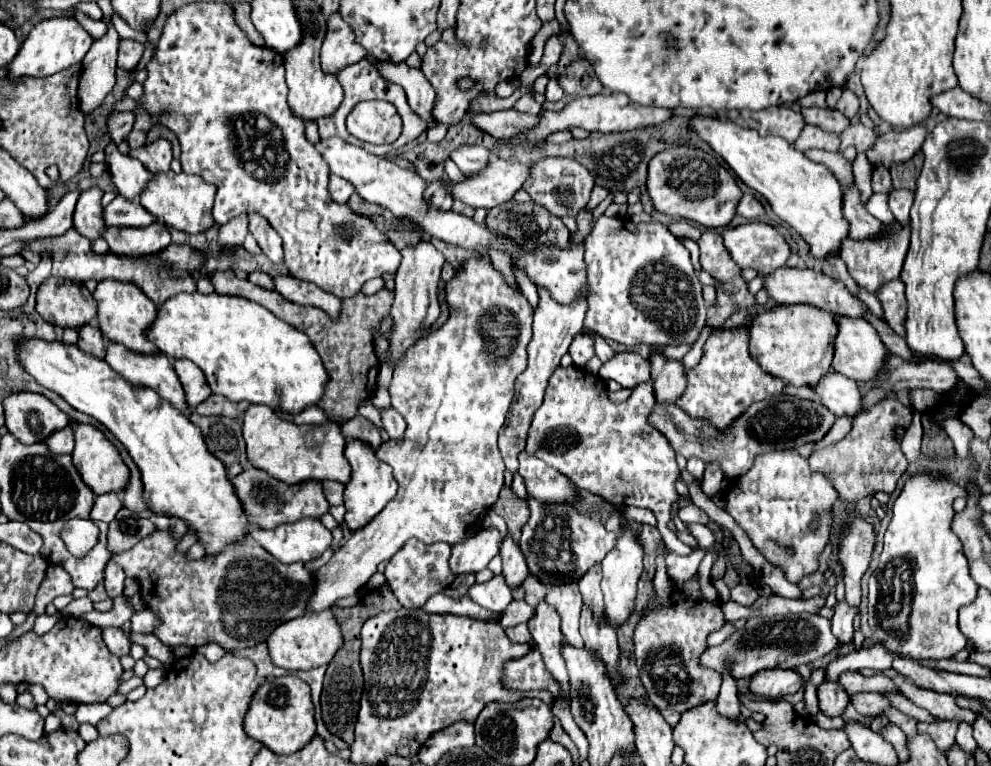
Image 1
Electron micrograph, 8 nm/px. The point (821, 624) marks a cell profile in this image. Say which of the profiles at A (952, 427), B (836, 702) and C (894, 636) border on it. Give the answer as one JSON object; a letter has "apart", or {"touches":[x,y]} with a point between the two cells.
{"A":"apart","B":"apart","C":"apart"}

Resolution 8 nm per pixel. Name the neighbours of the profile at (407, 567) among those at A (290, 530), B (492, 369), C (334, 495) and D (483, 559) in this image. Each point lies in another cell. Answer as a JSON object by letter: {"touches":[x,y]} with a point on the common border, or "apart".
{"A":"apart","B":{"touches":[421,541]},"C":"apart","D":{"touches":[447,563]}}

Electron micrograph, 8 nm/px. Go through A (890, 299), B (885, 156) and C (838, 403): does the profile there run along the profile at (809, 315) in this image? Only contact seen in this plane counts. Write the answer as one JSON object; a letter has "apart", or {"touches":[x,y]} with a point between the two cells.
{"A":"apart","B":"apart","C":{"touches":[821,377]}}

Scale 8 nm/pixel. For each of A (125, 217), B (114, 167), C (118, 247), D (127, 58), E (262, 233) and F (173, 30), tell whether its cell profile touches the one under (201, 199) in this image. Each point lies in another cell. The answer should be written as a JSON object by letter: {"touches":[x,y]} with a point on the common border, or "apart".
{"A":{"touches":[147,211]},"B":{"touches":[145,187]},"C":{"touches":[163,222]},"D":"apart","E":"apart","F":{"touches":[207,182]}}

